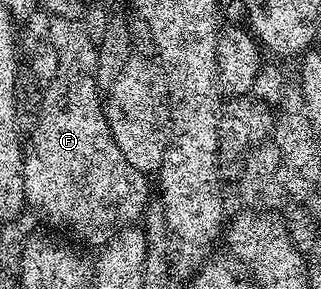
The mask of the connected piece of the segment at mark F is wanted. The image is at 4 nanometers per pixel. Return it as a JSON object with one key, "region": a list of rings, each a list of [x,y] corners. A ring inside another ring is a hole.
{"region":[[[51,19],[50,33],[48,39],[55,44],[56,53],[59,55],[59,65],[57,67],[56,76],[45,85],[43,96],[42,109],[40,110],[39,122],[36,123],[36,128],[30,132],[28,139],[24,144],[22,153],[22,177],[24,178],[24,194],[26,195],[27,203],[44,202],[42,206],[42,216],[50,224],[55,224],[58,228],[67,228],[72,235],[75,236],[75,241],[83,240],[86,244],[95,244],[101,246],[109,244],[110,240],[121,228],[131,227],[135,222],[143,219],[144,213],[151,203],[150,188],[152,192],[152,184],[148,181],[147,173],[134,169],[130,172],[133,166],[128,162],[128,158],[124,158],[124,154],[120,154],[120,146],[116,146],[116,142],[110,133],[110,123],[106,121],[106,110],[104,107],[103,97],[98,97],[98,88],[100,89],[100,81],[98,79],[98,50],[95,41],[90,41],[90,32],[85,27],[87,26],[81,20],[59,20]]]}

